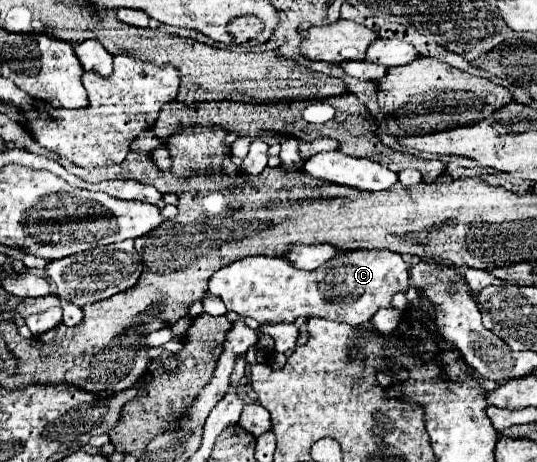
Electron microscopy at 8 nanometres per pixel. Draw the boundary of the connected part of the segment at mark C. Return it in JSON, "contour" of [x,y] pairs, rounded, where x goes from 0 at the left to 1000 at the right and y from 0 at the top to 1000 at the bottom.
{"contour":[[[652,543],[637,548],[596,582],[551,582],[529,556],[458,556],[406,582],[391,600],[387,634],[410,643],[443,682],[495,699],[547,699],[555,686],[600,686],[667,708],[708,669],[726,665],[737,634],[760,626],[760,574],[730,543]]]}

